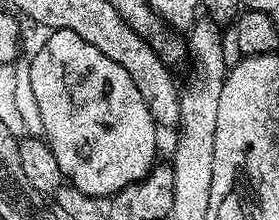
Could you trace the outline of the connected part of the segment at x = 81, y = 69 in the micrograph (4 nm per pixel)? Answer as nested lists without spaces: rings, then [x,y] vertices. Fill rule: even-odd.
[[[56,30],[49,36],[52,37],[31,57],[30,66],[30,81],[44,123],[43,135],[69,185],[72,183],[84,196],[113,196],[118,190],[137,184],[157,163],[158,125],[146,102],[142,102],[138,86],[130,82],[130,74],[118,62],[110,62],[102,50],[90,46],[90,42],[70,30]]]

